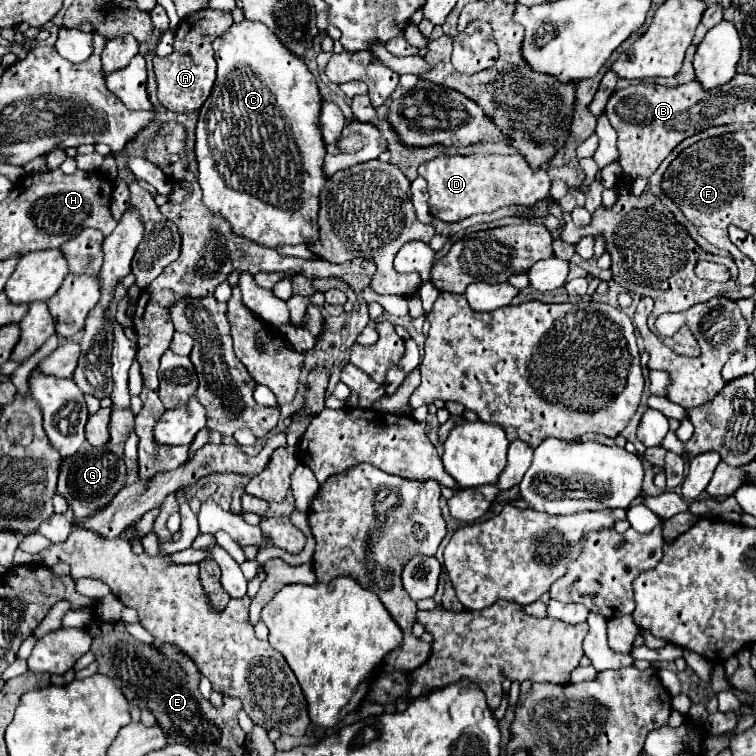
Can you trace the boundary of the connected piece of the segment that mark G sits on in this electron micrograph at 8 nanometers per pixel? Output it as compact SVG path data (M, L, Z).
M131 409L125 411L111 411L111 419L109 419L109 445L101 445L101 447L93 447L87 453L75 453L67 459L61 461L61 469L59 469L59 481L57 481L57 493L67 501L67 505L73 511L73 519L75 523L83 523L85 519L89 519L91 515L95 515L97 511L105 509L113 497L121 491L126 483L126 470L123 469L123 443L125 443L125 435L129 435L129 431L133 431L133 413Z

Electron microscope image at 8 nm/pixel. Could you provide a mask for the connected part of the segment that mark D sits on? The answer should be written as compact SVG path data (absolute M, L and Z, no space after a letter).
M443 155L423 163L419 167L419 175L427 181L431 215L445 223L457 223L475 213L491 213L505 205L533 205L547 197L551 187L551 179L545 169L533 171L523 155Z

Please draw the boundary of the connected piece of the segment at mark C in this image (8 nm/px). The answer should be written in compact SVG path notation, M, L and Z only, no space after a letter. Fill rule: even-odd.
M243 19L241 23L233 23L213 45L217 79L209 99L199 111L195 143L203 203L219 211L237 235L265 247L275 249L277 245L309 245L317 241L317 195L325 185L321 171L325 143L317 127L321 95L311 71L269 27L257 21Z

